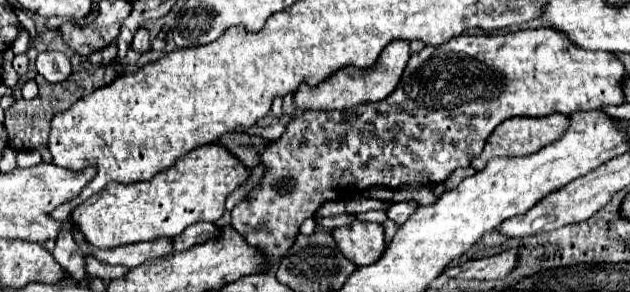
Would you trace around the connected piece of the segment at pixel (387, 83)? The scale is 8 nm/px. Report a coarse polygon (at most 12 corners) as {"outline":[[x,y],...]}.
{"outline":[[409,43],[385,47],[375,67],[345,67],[293,93],[297,109],[383,101],[409,61]]}

